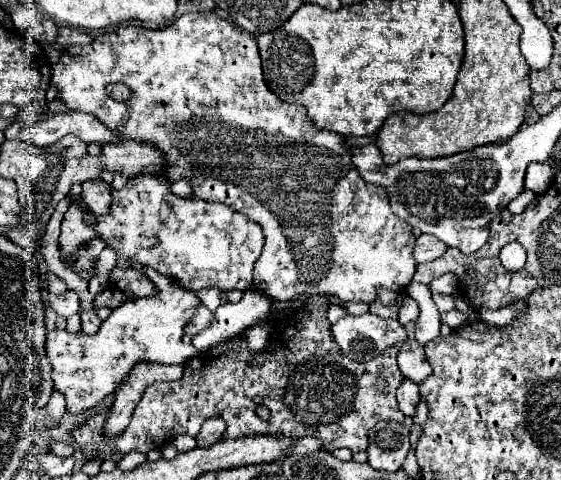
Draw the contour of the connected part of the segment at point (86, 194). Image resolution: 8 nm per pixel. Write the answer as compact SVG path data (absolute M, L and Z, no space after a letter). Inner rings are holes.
M93 179L89 183L81 185L81 201L83 205L93 211L95 215L109 213L111 205L111 187L103 179Z

